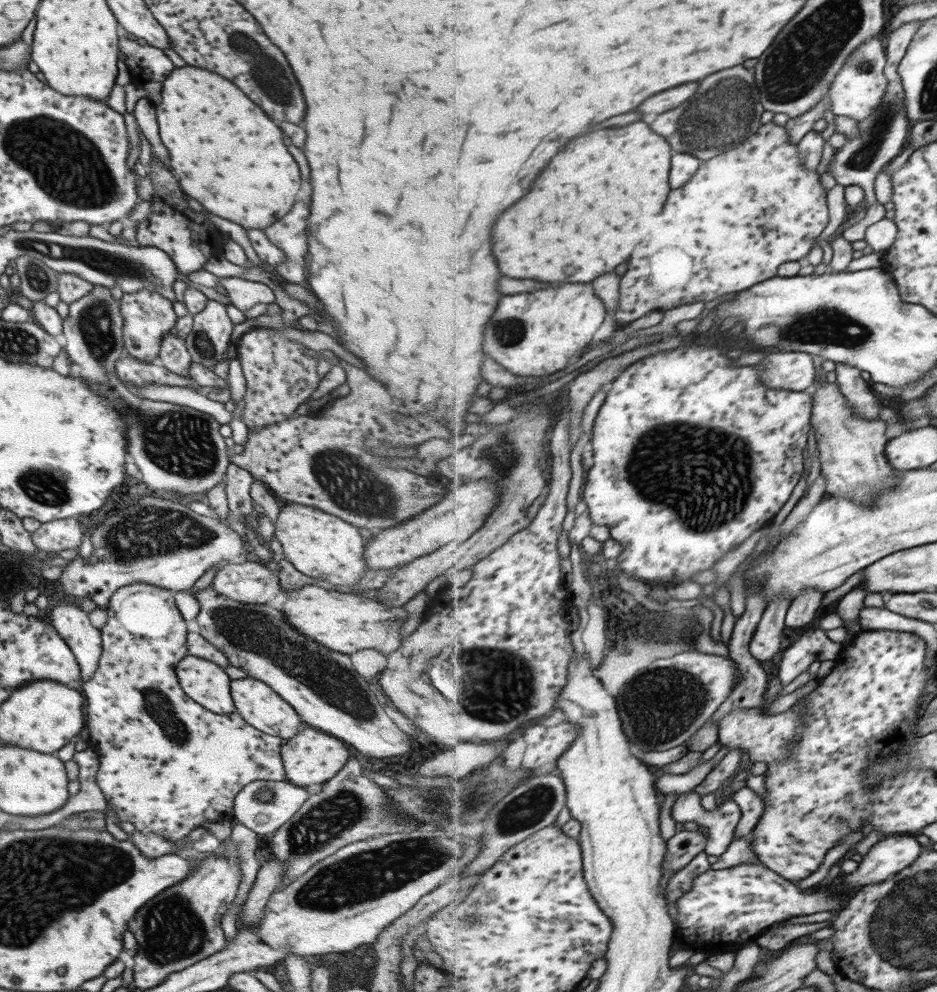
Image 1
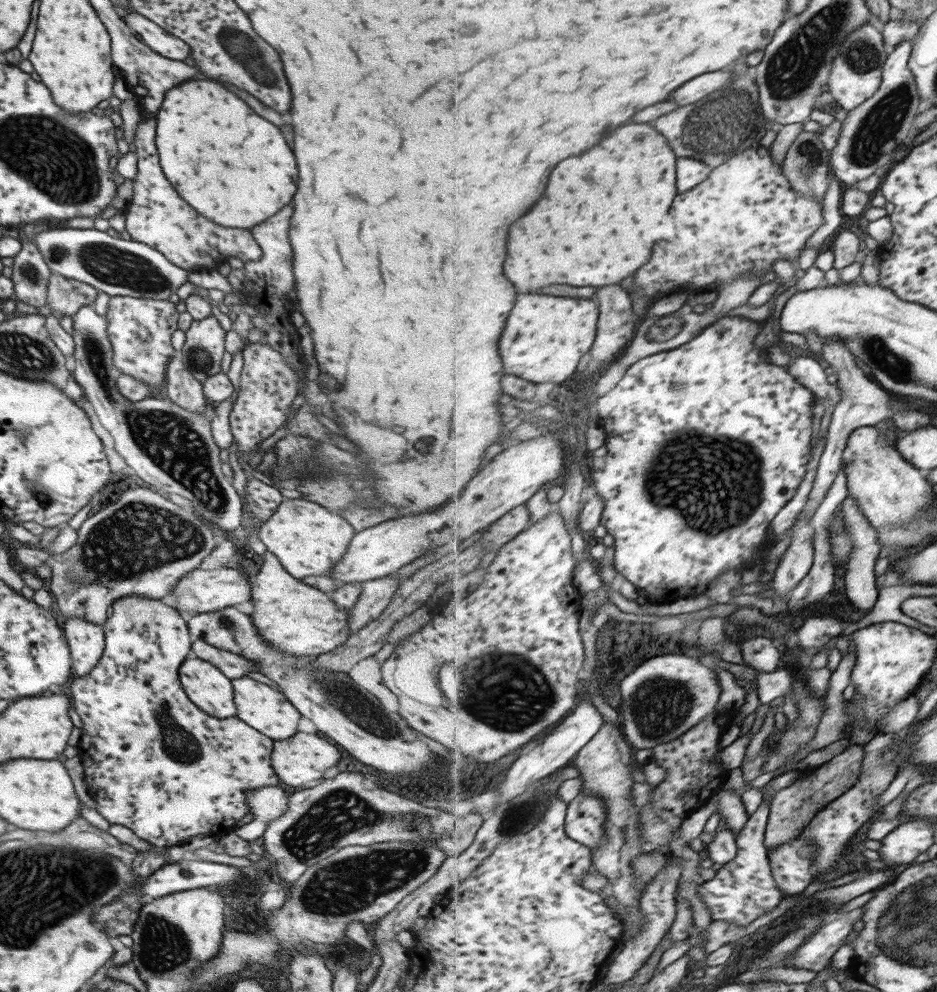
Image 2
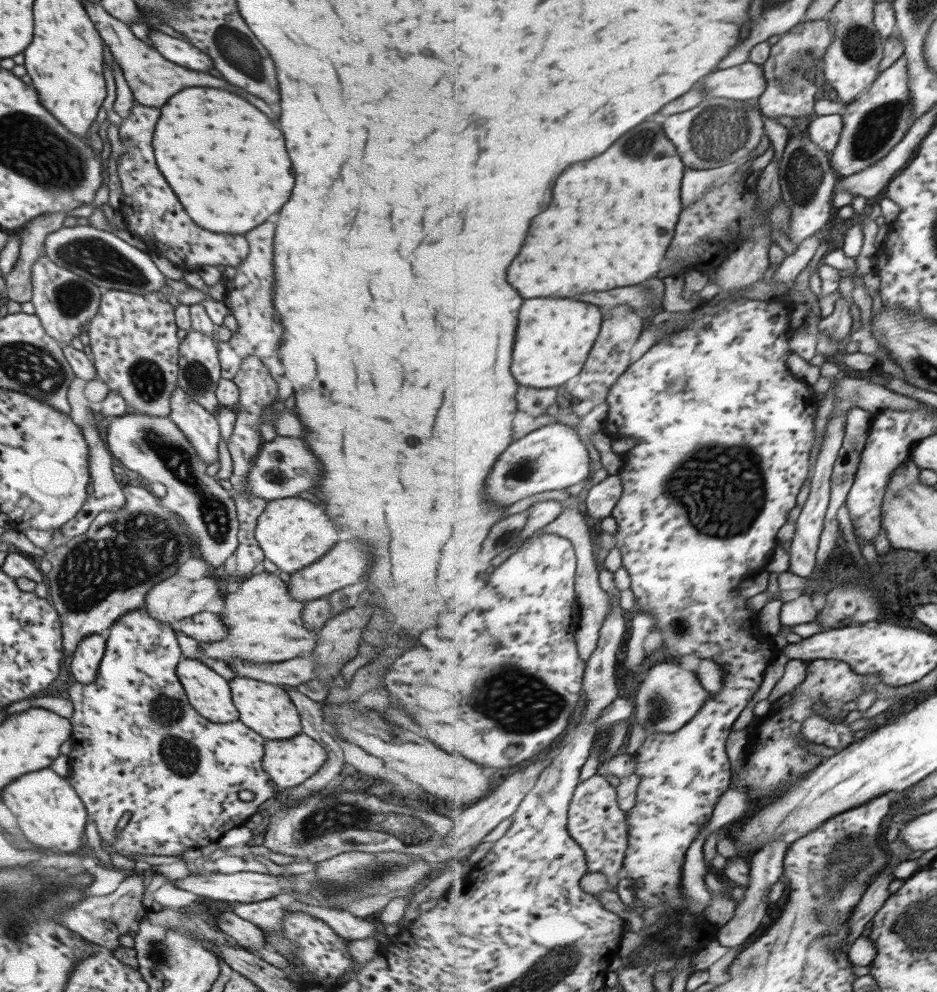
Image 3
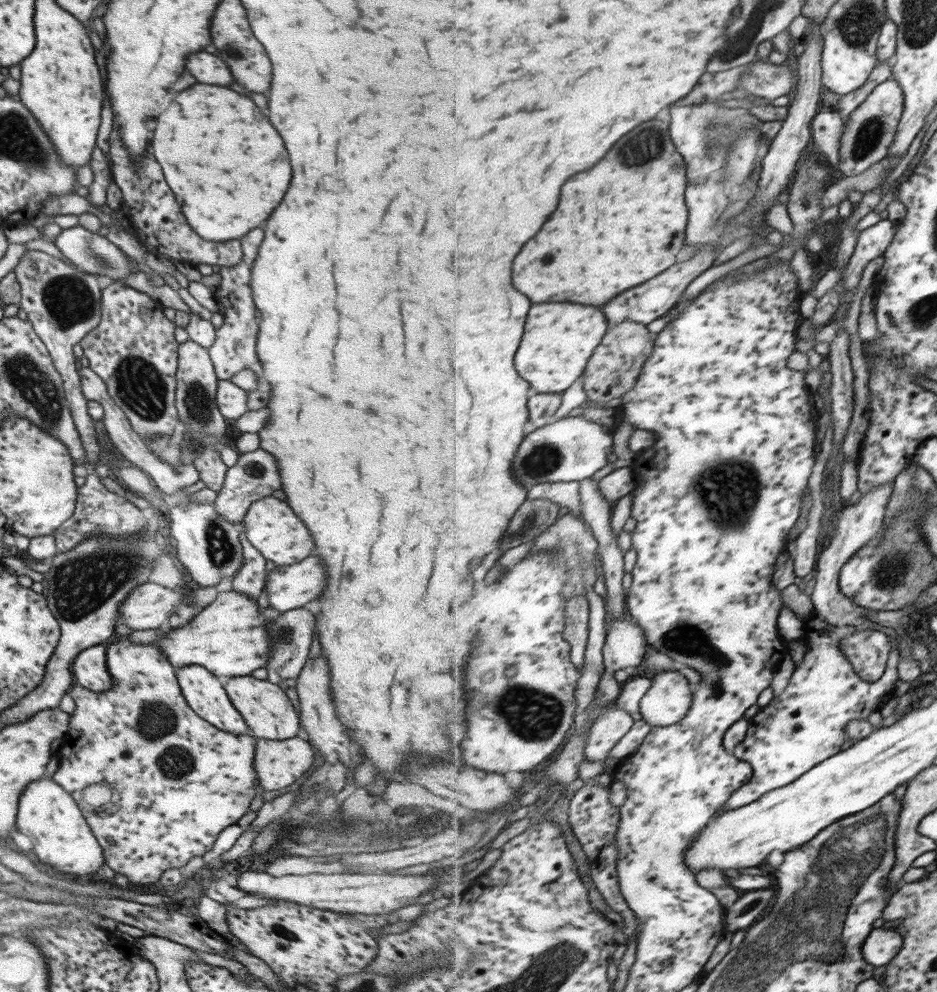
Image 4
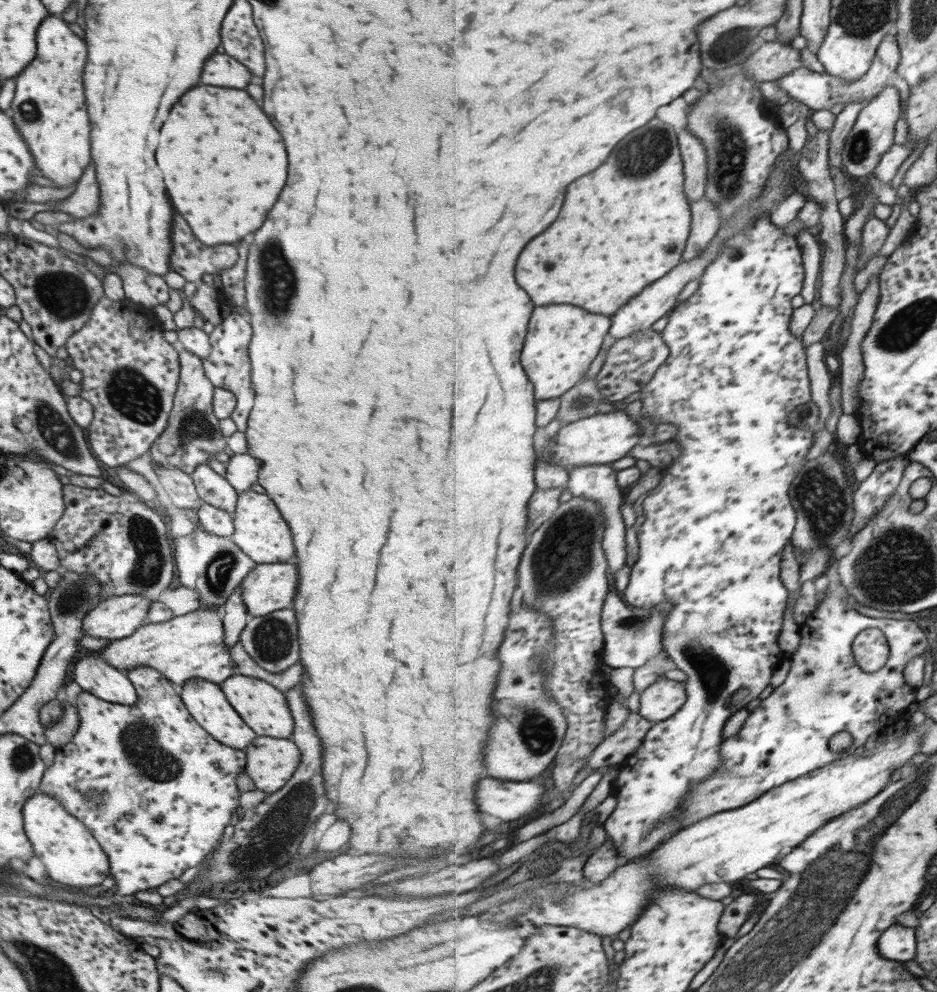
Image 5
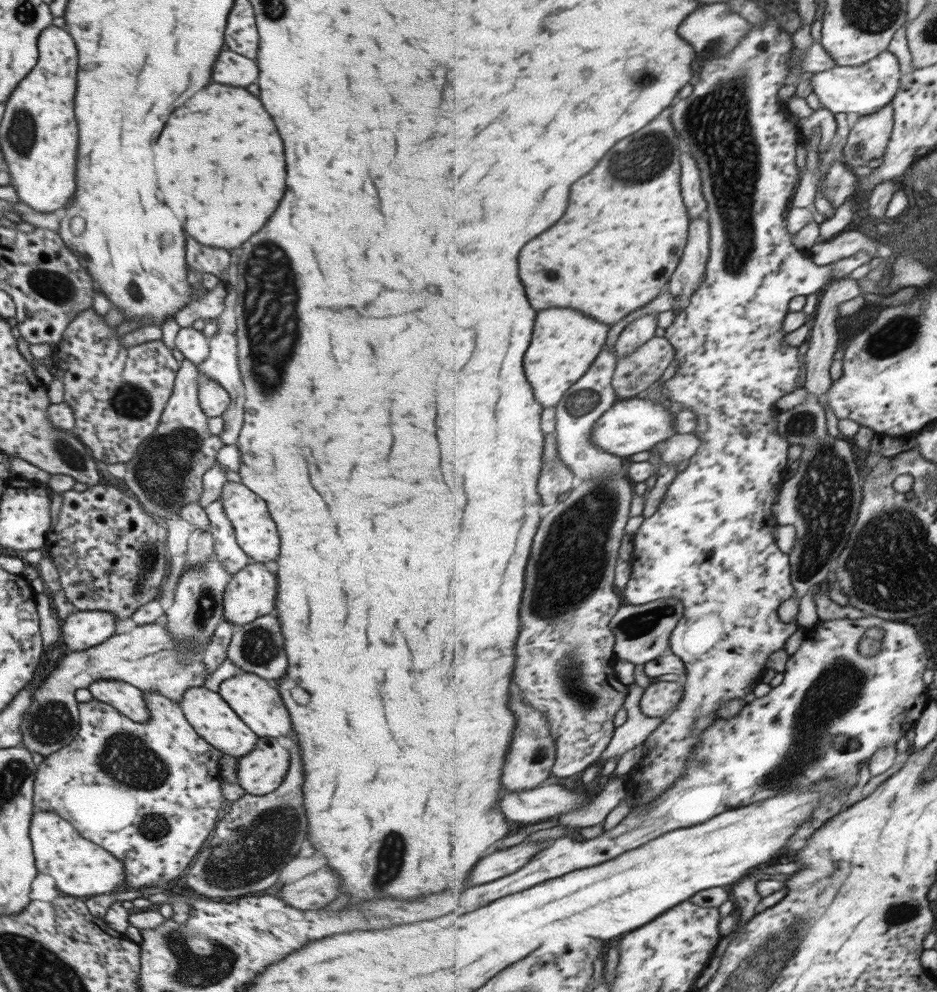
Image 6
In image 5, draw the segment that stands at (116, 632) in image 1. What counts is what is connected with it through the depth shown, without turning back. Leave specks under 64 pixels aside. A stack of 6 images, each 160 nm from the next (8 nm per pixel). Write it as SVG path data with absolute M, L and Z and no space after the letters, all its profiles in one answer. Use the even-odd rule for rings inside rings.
M133 667L128 670L125 675L131 682L133 689L137 695L135 704L122 705L110 703L101 700L99 697L93 696L82 691L76 696L75 707L78 714L78 725L73 733L71 740L68 740L55 753L53 763L46 767L43 771L38 792L55 797L63 808L66 808L71 816L74 816L89 832L94 836L98 845L108 858L108 872L112 874L116 883L115 895L125 896L133 895L137 891L152 891L155 890L163 882L171 880L171 878L179 878L187 868L191 868L199 864L209 852L213 852L217 844L221 841L221 832L224 826L228 825L231 820L231 813L234 810L239 810L239 790L235 785L235 780L244 772L245 754L242 750L235 750L229 746L219 744L212 736L195 722L195 719L190 715L190 712L182 703L181 697L178 695L178 689L172 684L169 684L159 672L155 672L154 668L149 667Z

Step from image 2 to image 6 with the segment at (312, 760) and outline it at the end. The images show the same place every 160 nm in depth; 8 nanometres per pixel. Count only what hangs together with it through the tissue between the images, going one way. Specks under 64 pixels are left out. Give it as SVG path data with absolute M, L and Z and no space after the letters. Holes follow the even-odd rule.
M258 736L253 750L238 758L238 784L247 794L268 795L279 786L289 760L288 750L279 746L275 738Z

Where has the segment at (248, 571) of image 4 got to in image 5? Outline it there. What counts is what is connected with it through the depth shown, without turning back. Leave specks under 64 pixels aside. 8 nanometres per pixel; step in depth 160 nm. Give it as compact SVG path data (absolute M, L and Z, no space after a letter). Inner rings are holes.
M234 588L234 591L225 599L221 605L219 614L221 626L223 626L223 646L233 647L238 642L239 634L244 630L249 620L244 600L242 599L242 588Z

